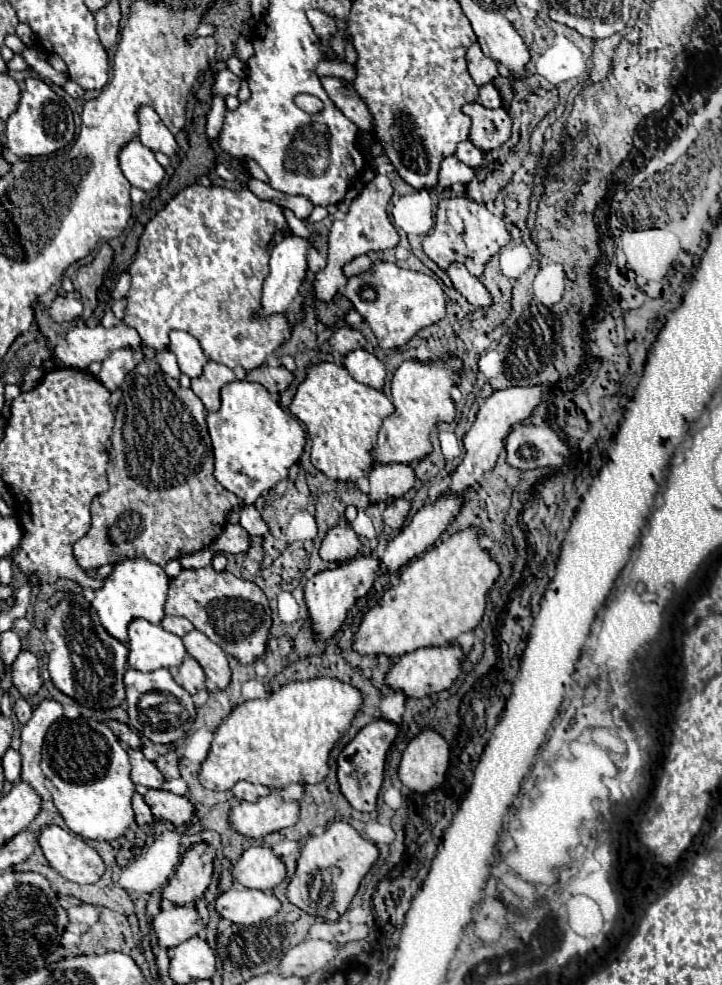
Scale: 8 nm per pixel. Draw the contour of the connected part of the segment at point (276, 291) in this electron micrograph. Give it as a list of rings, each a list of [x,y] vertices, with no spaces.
[[[291,236],[283,238],[273,250],[271,250],[271,264],[269,264],[269,276],[265,278],[263,284],[263,298],[261,298],[261,316],[275,314],[275,312],[285,312],[293,300],[299,296],[301,284],[307,276],[307,250],[315,246],[313,238],[301,238],[301,236]]]

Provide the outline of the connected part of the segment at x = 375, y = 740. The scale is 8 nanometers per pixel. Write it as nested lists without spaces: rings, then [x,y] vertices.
[[[375,720],[361,728],[357,736],[341,750],[337,756],[337,780],[341,794],[351,804],[351,808],[359,812],[373,812],[377,804],[377,794],[383,784],[383,768],[385,768],[385,756],[391,746],[391,742],[397,736],[397,726],[385,720]]]

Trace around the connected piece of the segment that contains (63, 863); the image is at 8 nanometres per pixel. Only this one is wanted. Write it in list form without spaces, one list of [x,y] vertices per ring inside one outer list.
[[[49,824],[39,830],[39,846],[47,864],[71,882],[97,882],[105,864],[95,848],[91,848],[79,834]]]

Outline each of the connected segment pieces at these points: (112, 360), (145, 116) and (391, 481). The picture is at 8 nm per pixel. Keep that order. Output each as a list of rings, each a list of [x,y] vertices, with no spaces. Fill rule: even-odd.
[[[123,348],[123,350],[117,350],[115,354],[111,354],[103,366],[101,366],[101,372],[97,376],[97,380],[109,390],[109,392],[115,392],[121,388],[121,384],[125,382],[127,376],[133,374],[135,366],[139,366],[141,362],[145,362],[145,350],[143,348]]]
[[[141,106],[137,110],[139,118],[139,140],[153,152],[163,152],[167,156],[177,154],[177,142],[169,128],[161,122],[151,106]]]
[[[375,464],[369,472],[369,482],[371,482],[369,502],[379,504],[395,496],[407,494],[415,484],[415,476],[413,468],[405,464],[385,464],[385,466]]]

